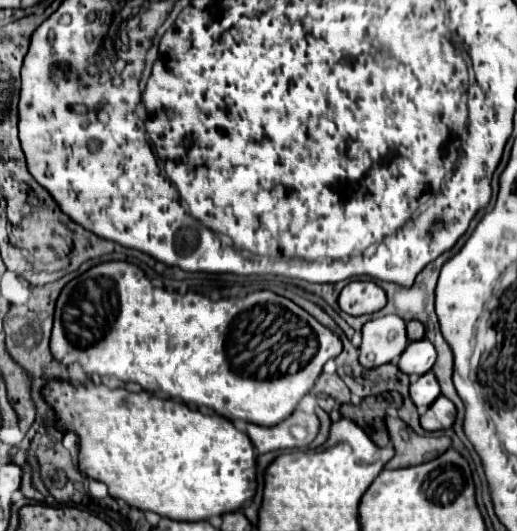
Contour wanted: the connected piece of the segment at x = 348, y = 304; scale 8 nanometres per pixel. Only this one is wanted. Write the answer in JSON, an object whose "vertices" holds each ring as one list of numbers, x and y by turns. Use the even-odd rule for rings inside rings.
{"vertices":[[350,281,342,289,338,305,348,315,376,313,386,305,386,293,374,281]]}

